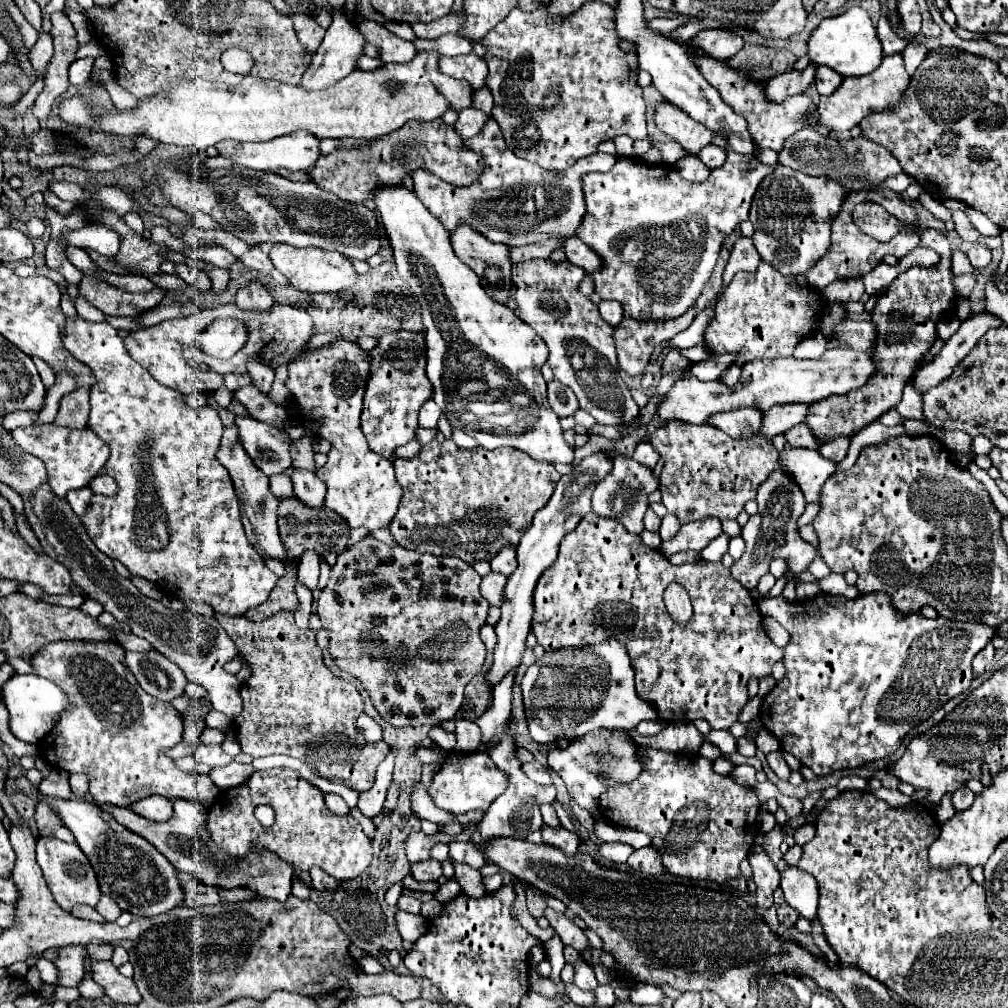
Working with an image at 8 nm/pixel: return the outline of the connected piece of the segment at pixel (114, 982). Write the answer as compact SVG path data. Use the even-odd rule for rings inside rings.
M95 962L93 964L93 980L103 986L105 994L117 1004L137 1004L141 994L131 978L125 978L113 962Z

